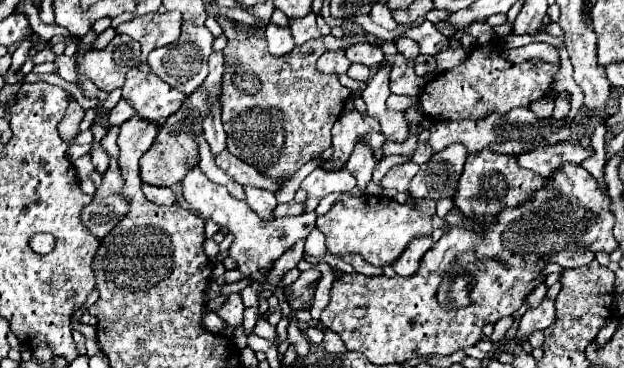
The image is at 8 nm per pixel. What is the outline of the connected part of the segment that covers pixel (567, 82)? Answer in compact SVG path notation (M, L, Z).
M560 49L560 69L556 73L556 81L552 83L552 91L554 93L568 93L572 97L572 109L566 117L566 123L571 123L578 113L578 109L582 107L582 89L574 83L572 79L572 63L570 57L566 55L566 49Z

